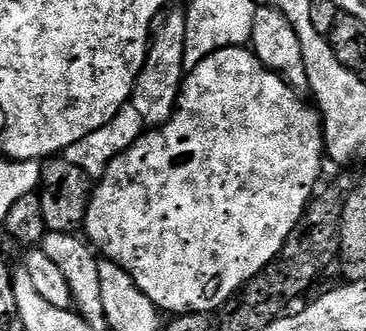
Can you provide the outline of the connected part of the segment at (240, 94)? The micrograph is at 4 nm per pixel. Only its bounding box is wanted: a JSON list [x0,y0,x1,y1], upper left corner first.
[84,47,324,313]

